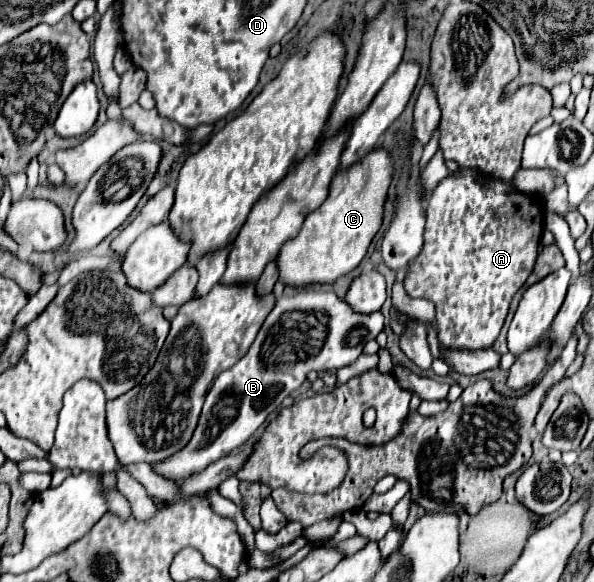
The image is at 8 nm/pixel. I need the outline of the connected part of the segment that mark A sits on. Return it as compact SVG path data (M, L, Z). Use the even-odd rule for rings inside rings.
M459 169L453 177L447 177L443 179L435 191L431 193L429 197L429 203L427 203L427 209L425 209L425 243L423 243L423 249L421 253L417 255L417 259L411 261L409 265L409 275L405 277L405 291L409 297L413 299L429 299L435 303L435 331L437 331L437 339L439 339L439 345L441 347L447 347L447 349L465 349L465 351L477 351L477 349L487 349L495 343L501 327L503 327L503 321L507 317L507 309L509 309L509 303L513 299L513 295L523 287L523 283L527 281L527 277L531 275L533 267L535 267L535 259L537 259L537 247L539 247L539 239L541 239L541 233L543 233L543 209L537 201L537 197L529 197L525 193L519 193L513 189L511 181L501 181L501 179L491 179L491 177L485 177L481 173L477 173L475 169Z

